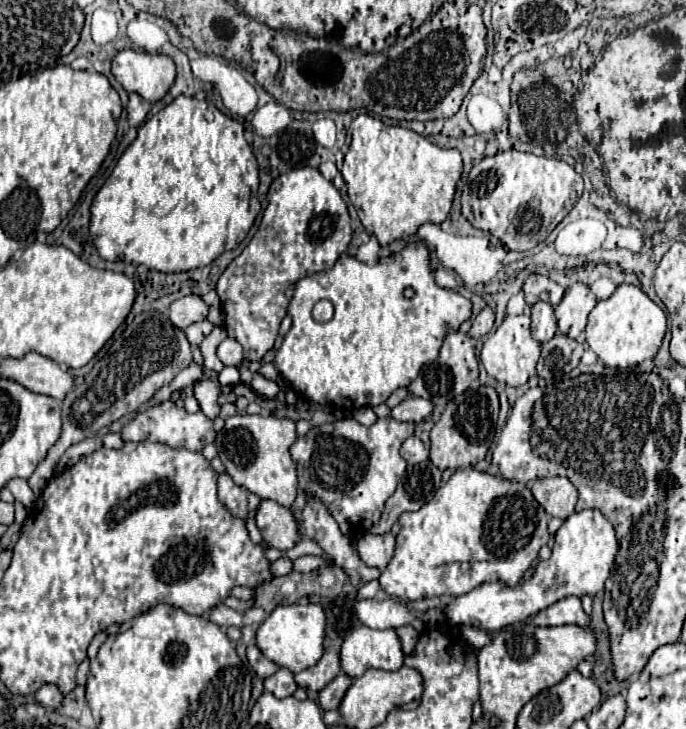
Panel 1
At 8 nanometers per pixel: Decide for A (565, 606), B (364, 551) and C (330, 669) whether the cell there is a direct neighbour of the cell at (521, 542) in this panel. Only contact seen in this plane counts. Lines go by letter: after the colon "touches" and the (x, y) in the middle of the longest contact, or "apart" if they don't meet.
A: apart
B: touches (393, 553)
C: apart

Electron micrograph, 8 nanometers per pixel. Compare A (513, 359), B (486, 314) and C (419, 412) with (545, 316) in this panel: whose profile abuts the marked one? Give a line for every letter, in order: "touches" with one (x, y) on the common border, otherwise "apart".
A: touches (530, 332)
B: apart
C: apart

